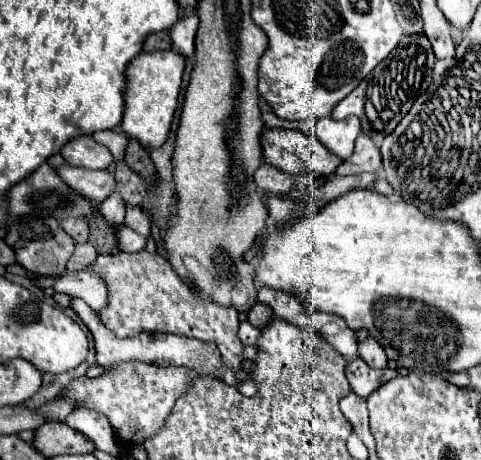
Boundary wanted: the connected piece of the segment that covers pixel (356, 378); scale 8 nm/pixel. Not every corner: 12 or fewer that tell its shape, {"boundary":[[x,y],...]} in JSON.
{"boundary":[[363,359],[349,363],[345,373],[351,389],[367,399],[383,383],[387,369],[373,369]]}

